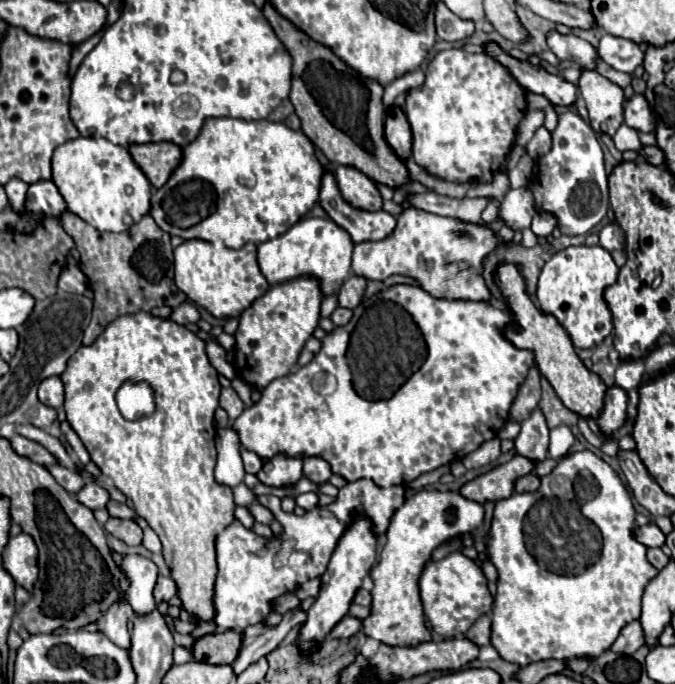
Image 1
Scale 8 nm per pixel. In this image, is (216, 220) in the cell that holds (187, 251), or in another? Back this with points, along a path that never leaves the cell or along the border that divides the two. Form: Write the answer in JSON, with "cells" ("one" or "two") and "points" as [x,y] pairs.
{"cells":"two","points":[[185,241],[193,239],[205,240],[206,242],[220,243],[226,246],[226,248],[231,249],[240,249],[247,243],[257,245]]}

